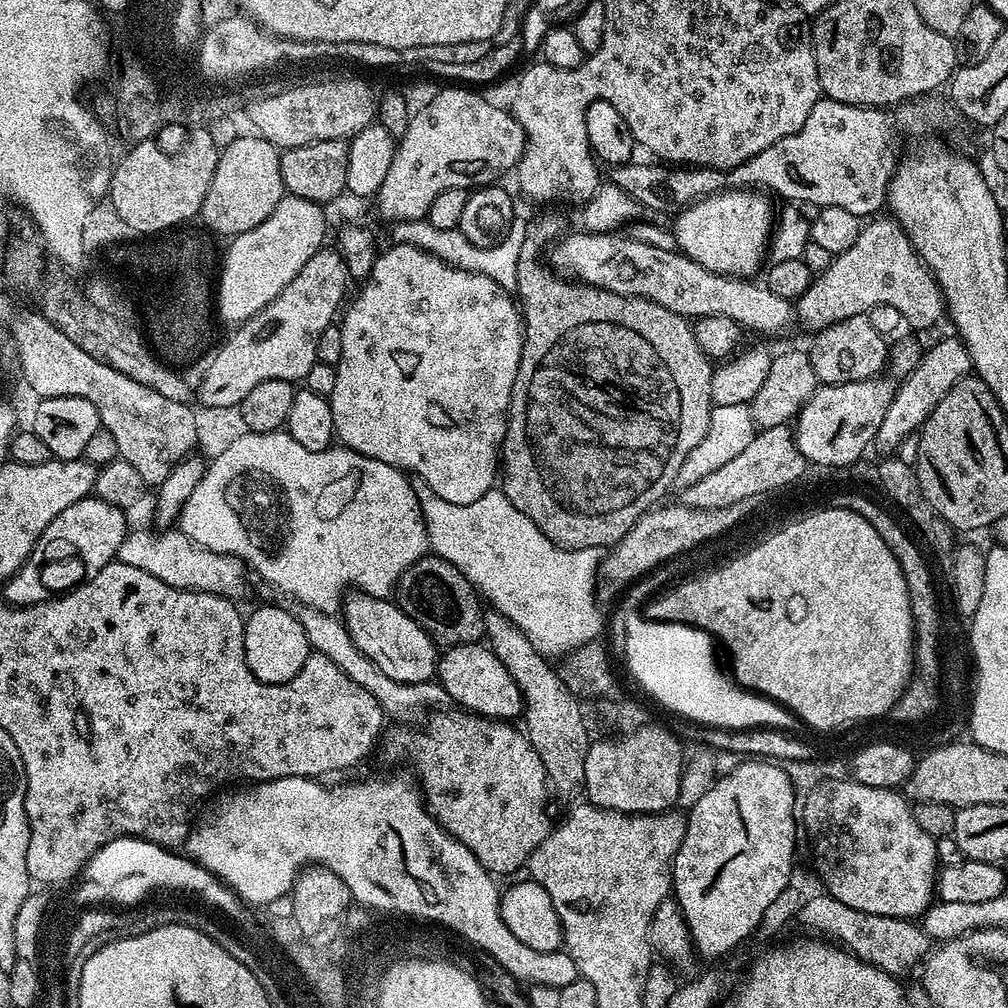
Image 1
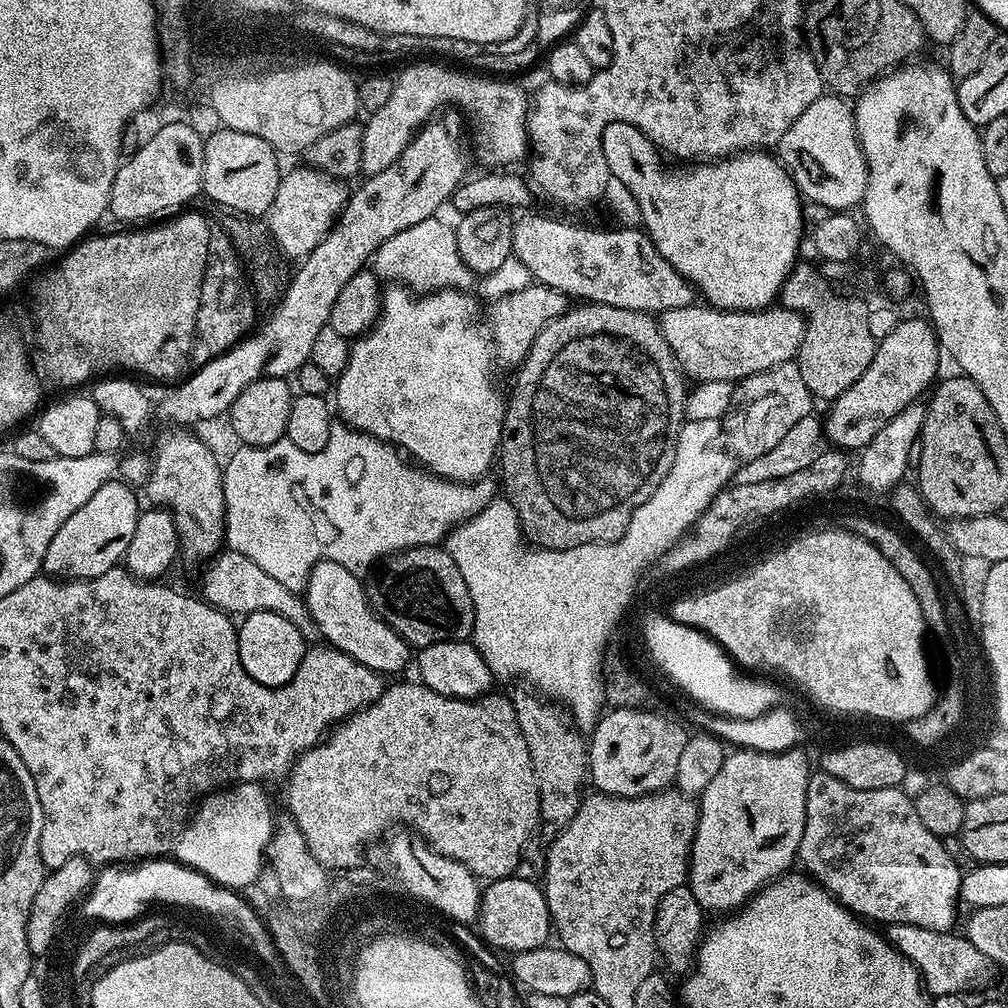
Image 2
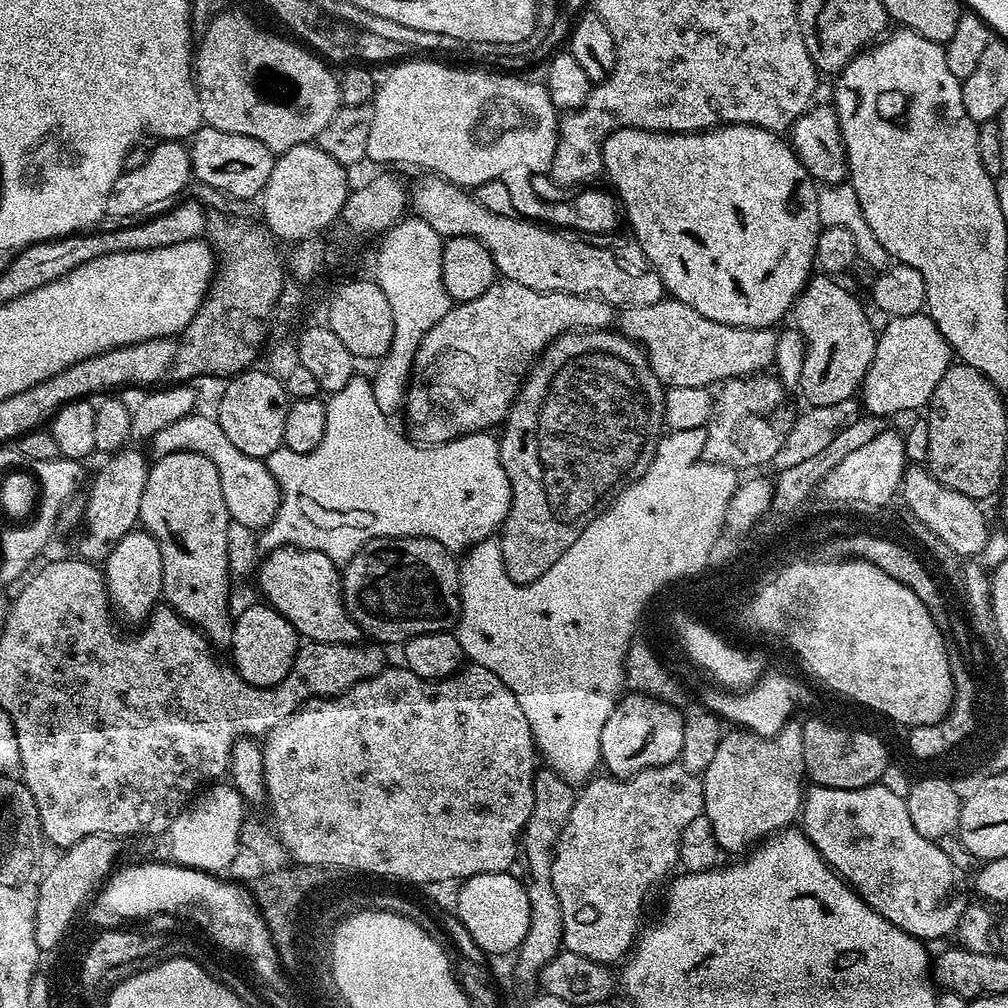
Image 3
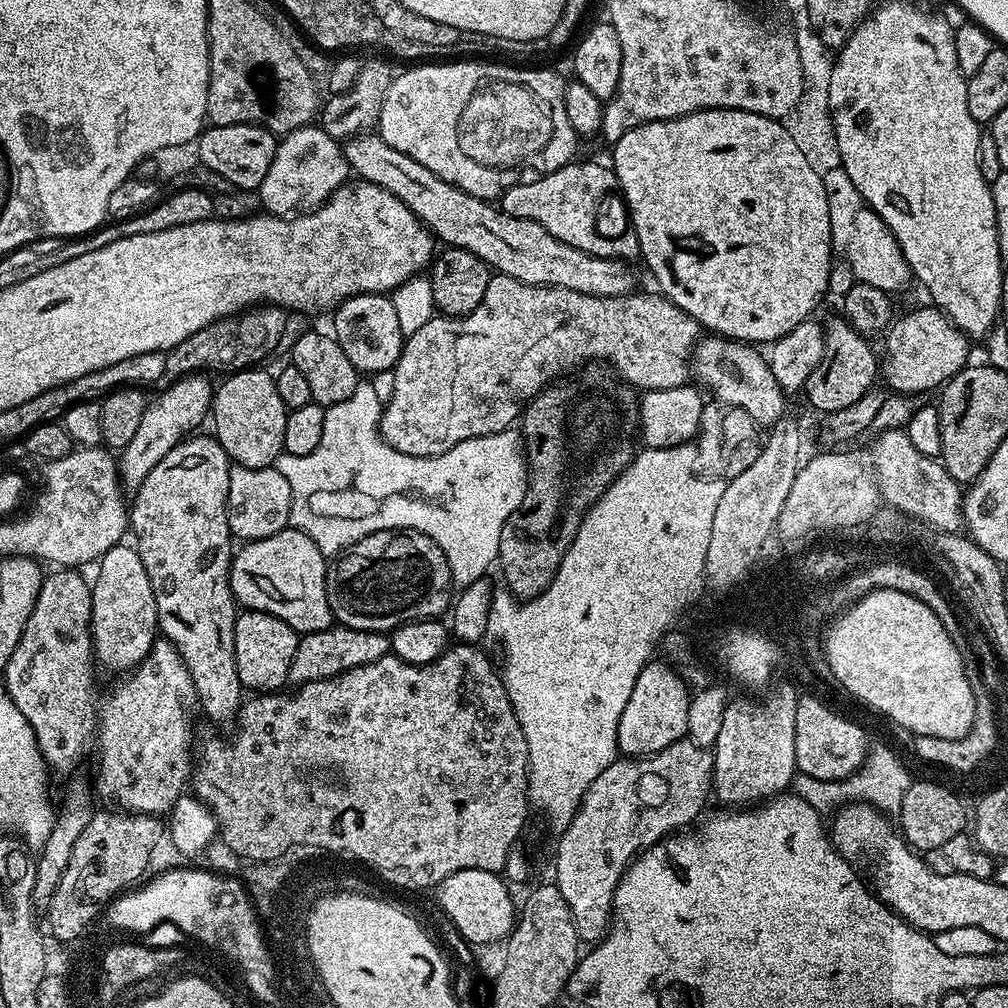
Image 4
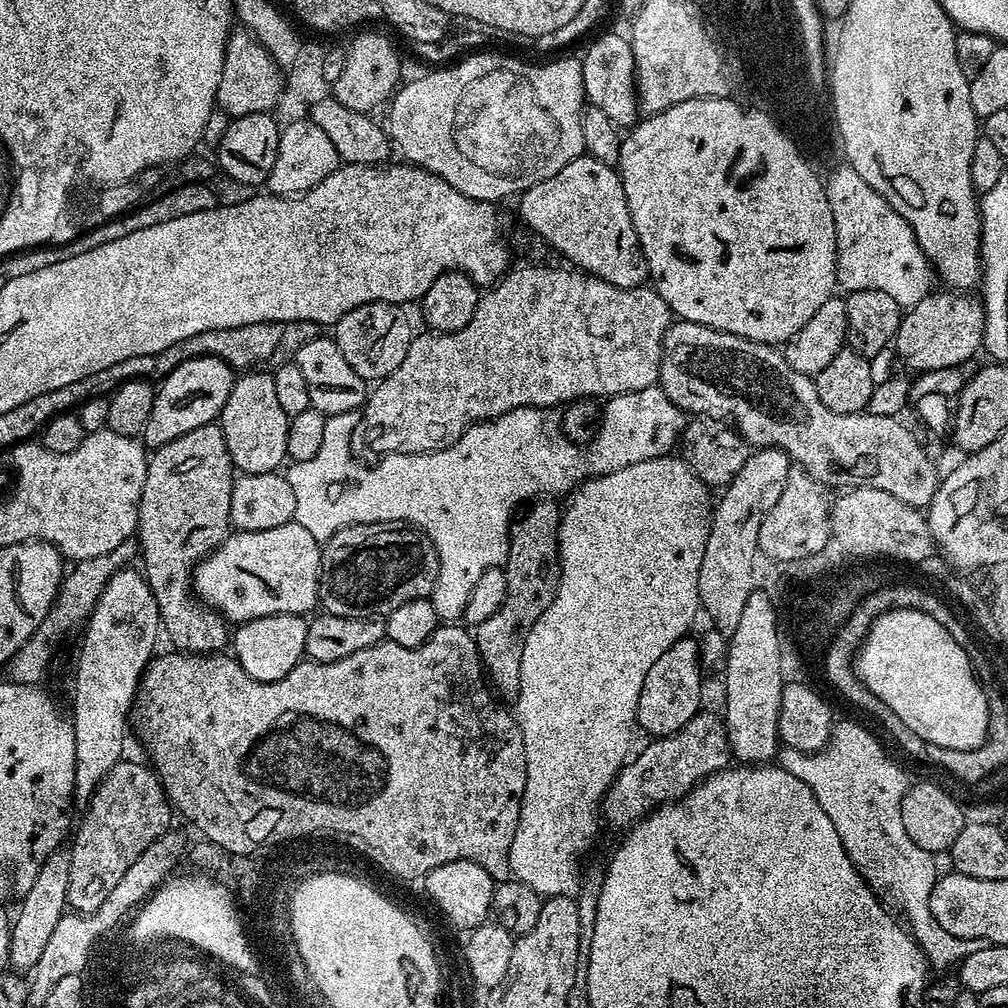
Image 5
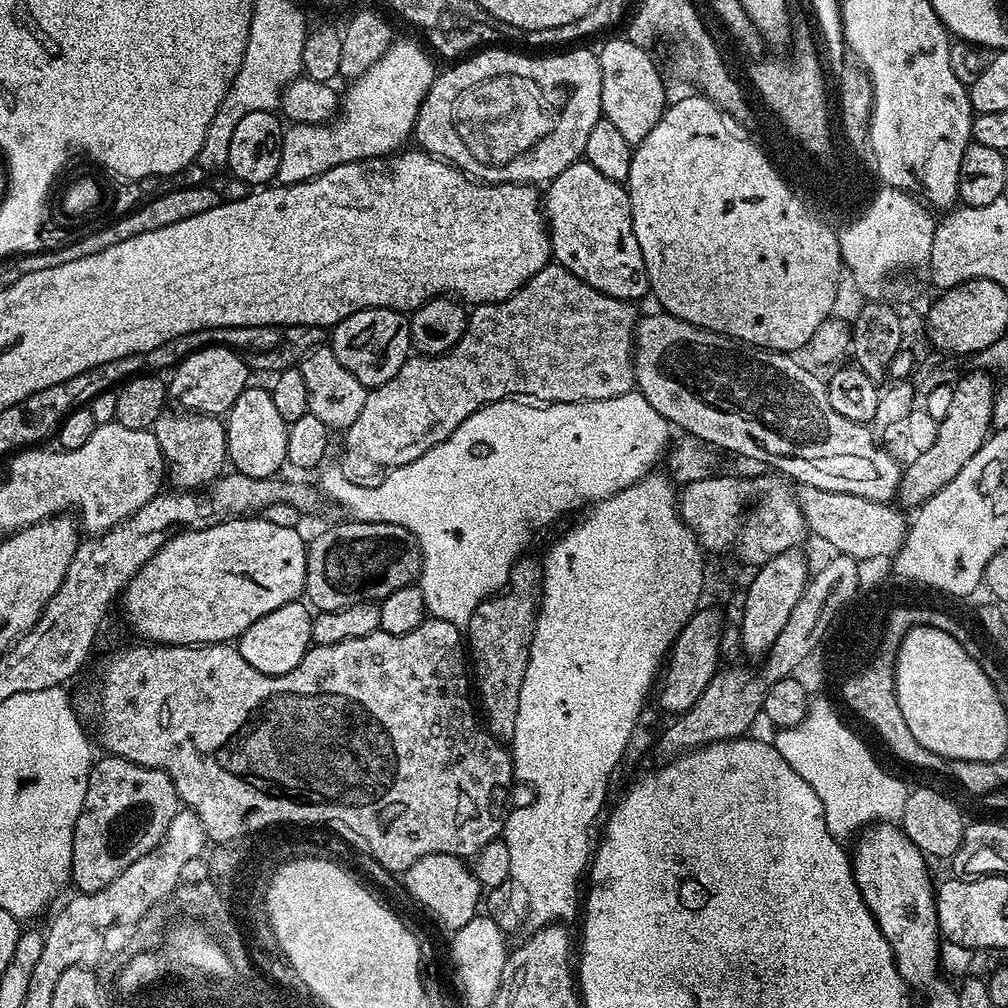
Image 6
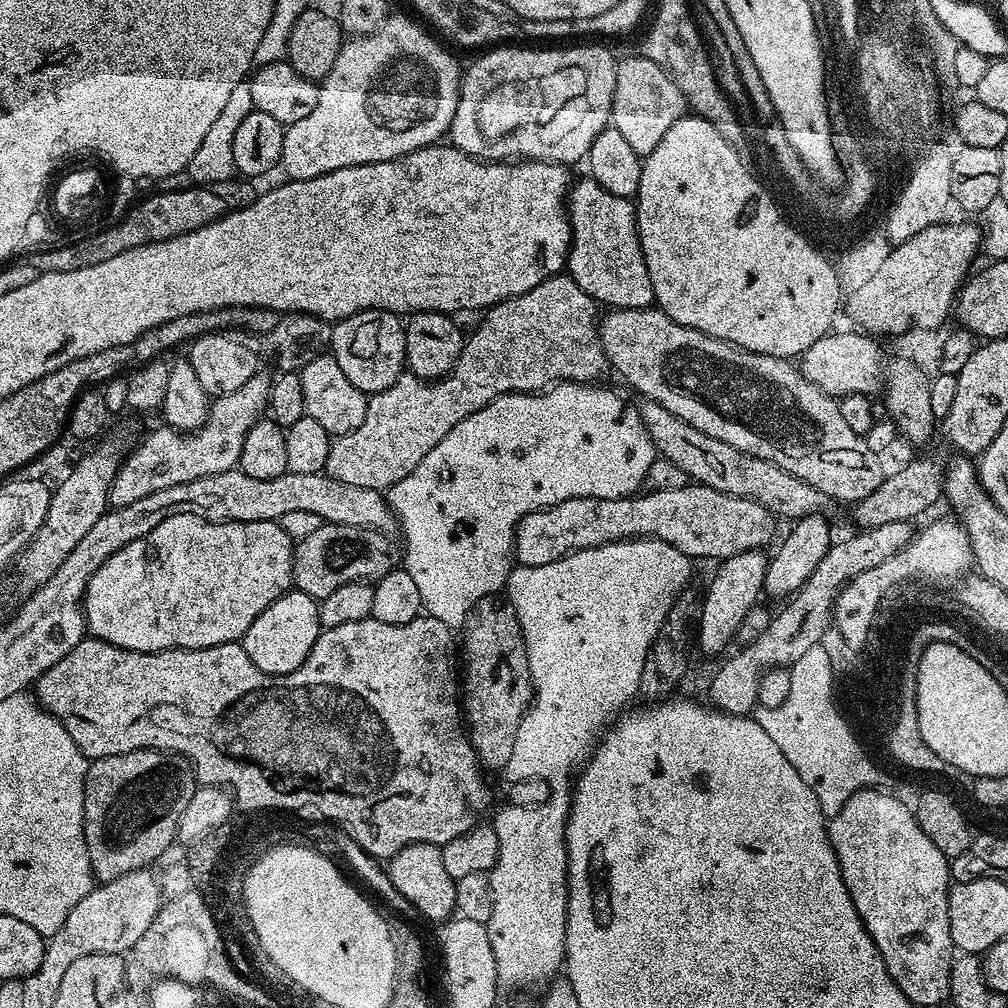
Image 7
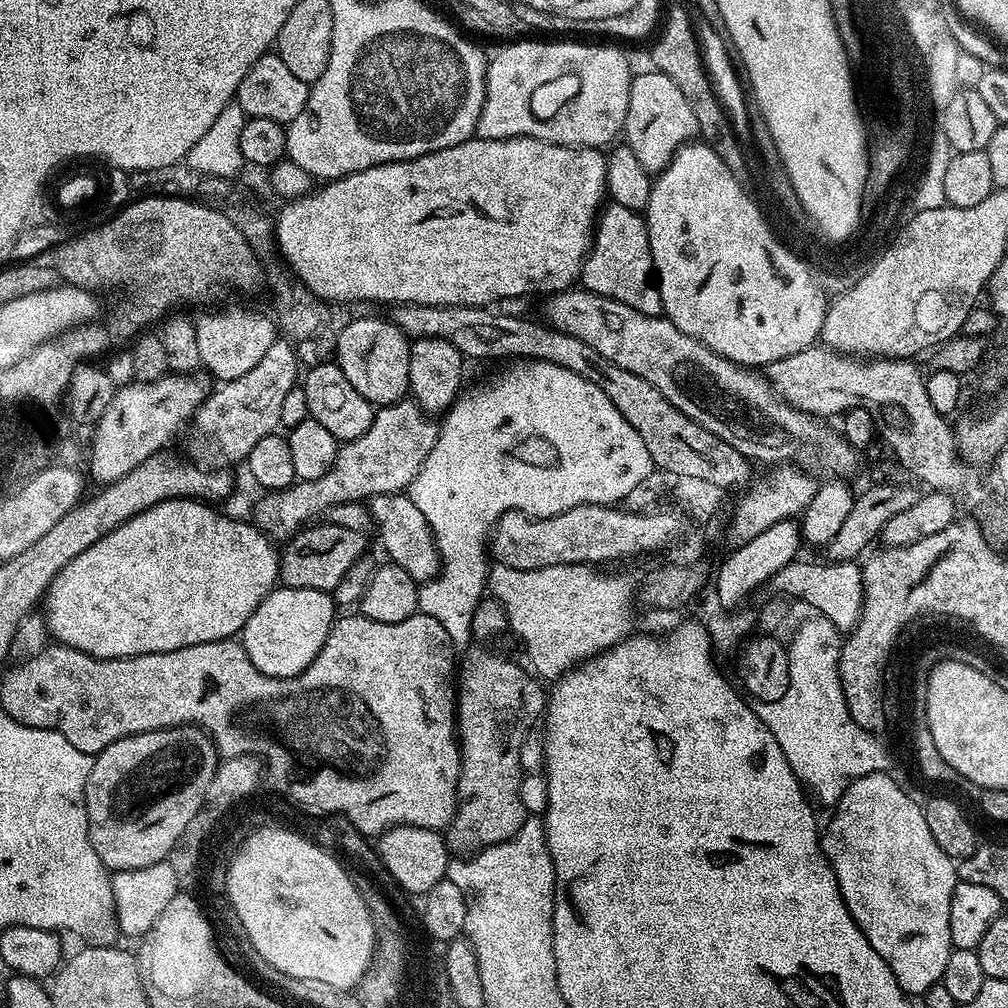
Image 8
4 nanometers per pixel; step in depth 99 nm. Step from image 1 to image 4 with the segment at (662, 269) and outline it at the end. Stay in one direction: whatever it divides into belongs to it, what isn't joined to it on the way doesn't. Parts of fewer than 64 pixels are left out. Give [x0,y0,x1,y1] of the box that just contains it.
[342,134,637,296]

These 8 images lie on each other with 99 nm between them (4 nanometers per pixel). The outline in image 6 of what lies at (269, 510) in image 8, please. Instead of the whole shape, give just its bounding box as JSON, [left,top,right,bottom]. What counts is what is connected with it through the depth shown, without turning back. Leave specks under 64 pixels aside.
[343,262,638,470]

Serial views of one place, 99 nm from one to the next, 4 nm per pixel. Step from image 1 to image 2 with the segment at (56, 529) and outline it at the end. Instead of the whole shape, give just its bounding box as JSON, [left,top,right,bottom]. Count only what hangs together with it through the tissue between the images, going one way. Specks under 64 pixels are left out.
[43,478,142,580]

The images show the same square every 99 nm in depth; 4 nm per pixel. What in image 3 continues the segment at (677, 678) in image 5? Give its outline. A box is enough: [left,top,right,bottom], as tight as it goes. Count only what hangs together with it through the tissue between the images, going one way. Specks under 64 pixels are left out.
[600,691,683,778]

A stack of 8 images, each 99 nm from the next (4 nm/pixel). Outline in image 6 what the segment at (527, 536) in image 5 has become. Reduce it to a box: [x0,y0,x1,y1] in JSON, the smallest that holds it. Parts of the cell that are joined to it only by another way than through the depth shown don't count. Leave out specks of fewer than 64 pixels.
[466,559,544,738]

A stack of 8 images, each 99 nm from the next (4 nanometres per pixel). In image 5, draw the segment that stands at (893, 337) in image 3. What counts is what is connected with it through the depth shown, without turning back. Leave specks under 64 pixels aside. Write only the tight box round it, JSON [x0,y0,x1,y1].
[894,290,984,374]

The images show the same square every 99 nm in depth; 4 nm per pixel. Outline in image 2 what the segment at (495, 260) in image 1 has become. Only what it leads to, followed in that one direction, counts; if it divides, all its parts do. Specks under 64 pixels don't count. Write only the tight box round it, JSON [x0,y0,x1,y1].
[374,219,518,302]

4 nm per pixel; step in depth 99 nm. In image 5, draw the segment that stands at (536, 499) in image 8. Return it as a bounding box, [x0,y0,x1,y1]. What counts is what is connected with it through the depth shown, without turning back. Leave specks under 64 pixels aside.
[286,386,686,622]

